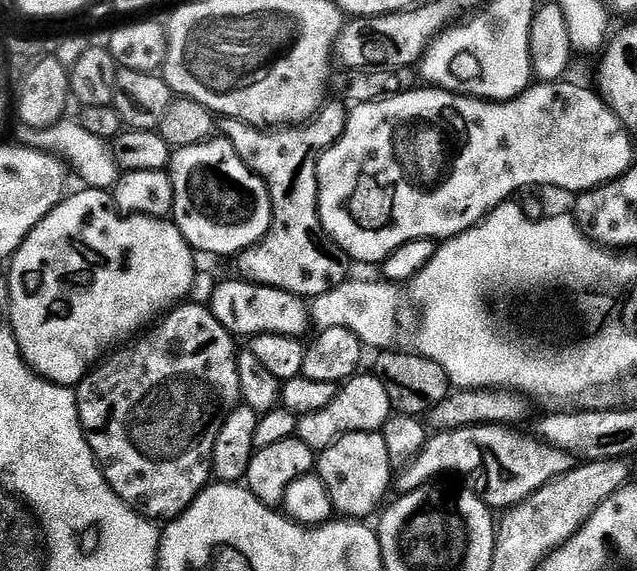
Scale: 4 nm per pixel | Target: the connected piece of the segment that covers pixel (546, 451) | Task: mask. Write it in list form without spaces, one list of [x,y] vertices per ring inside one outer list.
[[[484,423],[481,425],[469,425],[461,429],[443,429],[439,431],[436,437],[435,434],[428,436],[423,450],[408,465],[402,466],[398,470],[397,476],[393,481],[394,492],[402,495],[409,491],[417,491],[423,485],[432,484],[433,479],[442,478],[439,477],[442,473],[464,473],[465,476],[472,477],[476,481],[474,484],[481,490],[482,496],[492,510],[507,511],[512,506],[521,504],[523,500],[533,495],[539,488],[543,488],[550,481],[565,475],[577,465],[576,458],[572,457],[570,453],[565,453],[537,439],[533,441],[515,435],[505,429],[508,428],[502,427],[497,423]]]

